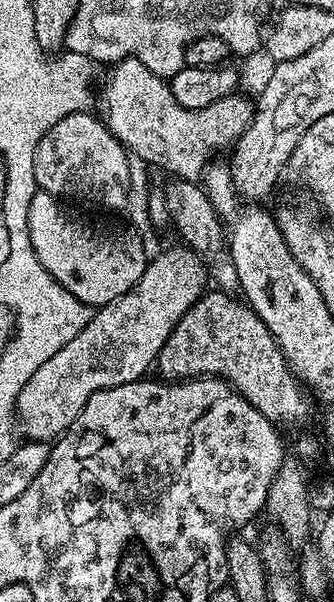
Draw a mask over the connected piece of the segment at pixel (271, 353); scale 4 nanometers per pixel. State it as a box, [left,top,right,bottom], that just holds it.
[155,288,314,426]

